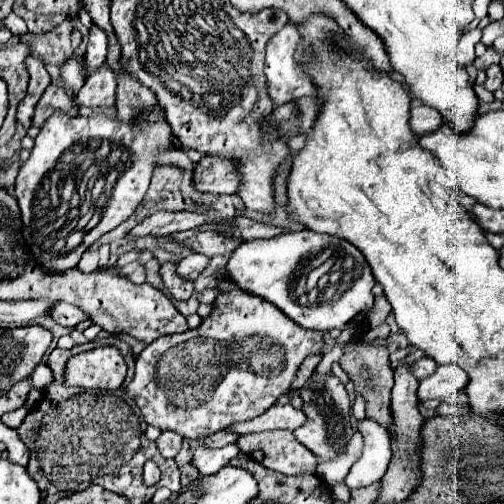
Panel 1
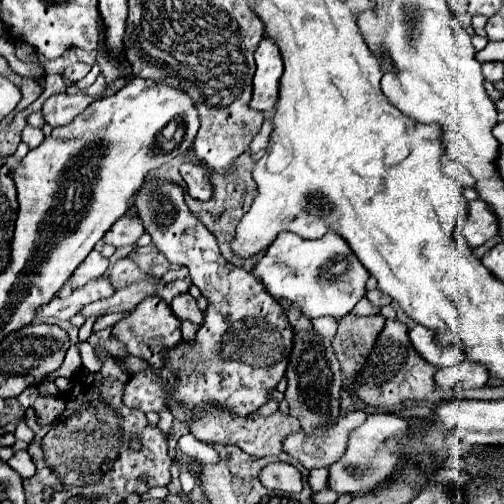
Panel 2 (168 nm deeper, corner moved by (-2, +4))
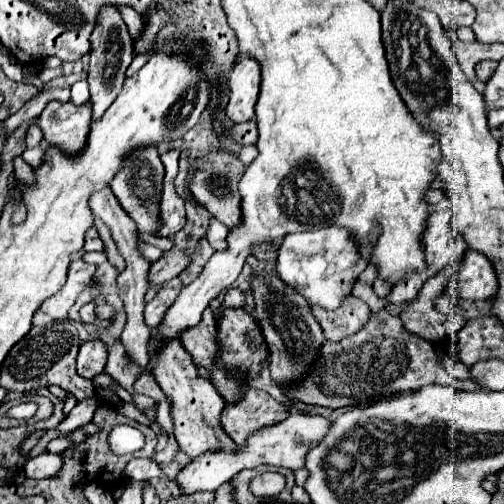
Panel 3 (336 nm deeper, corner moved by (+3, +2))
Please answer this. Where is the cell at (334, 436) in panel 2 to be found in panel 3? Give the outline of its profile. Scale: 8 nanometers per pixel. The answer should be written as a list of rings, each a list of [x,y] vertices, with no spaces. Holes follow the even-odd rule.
[[[290,414],[284,422],[276,426],[266,426],[264,430],[256,430],[256,434],[248,436],[248,442],[236,450],[214,450],[196,456],[188,466],[184,466],[176,476],[176,486],[182,496],[190,496],[196,492],[214,492],[218,486],[228,482],[234,474],[246,468],[256,468],[260,464],[284,466],[290,470],[304,468],[304,458],[310,448],[318,446],[324,434],[330,428],[330,420],[322,416],[306,416],[306,414]]]

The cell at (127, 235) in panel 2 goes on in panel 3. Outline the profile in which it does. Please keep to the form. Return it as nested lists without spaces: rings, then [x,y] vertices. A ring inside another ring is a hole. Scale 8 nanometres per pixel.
[[[90,228],[88,232],[86,232],[86,240],[84,240],[84,250],[98,250],[98,252],[102,252],[104,250],[104,242],[102,242],[102,238],[98,236],[98,230],[96,228]]]

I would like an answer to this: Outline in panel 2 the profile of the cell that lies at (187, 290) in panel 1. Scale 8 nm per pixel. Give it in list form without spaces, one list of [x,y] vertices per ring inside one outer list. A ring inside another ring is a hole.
[[[185,292],[181,296],[175,296],[173,302],[171,302],[171,310],[181,320],[187,318],[187,320],[191,320],[195,324],[201,324],[201,320],[203,320],[203,312],[197,308],[197,302],[189,292]]]

